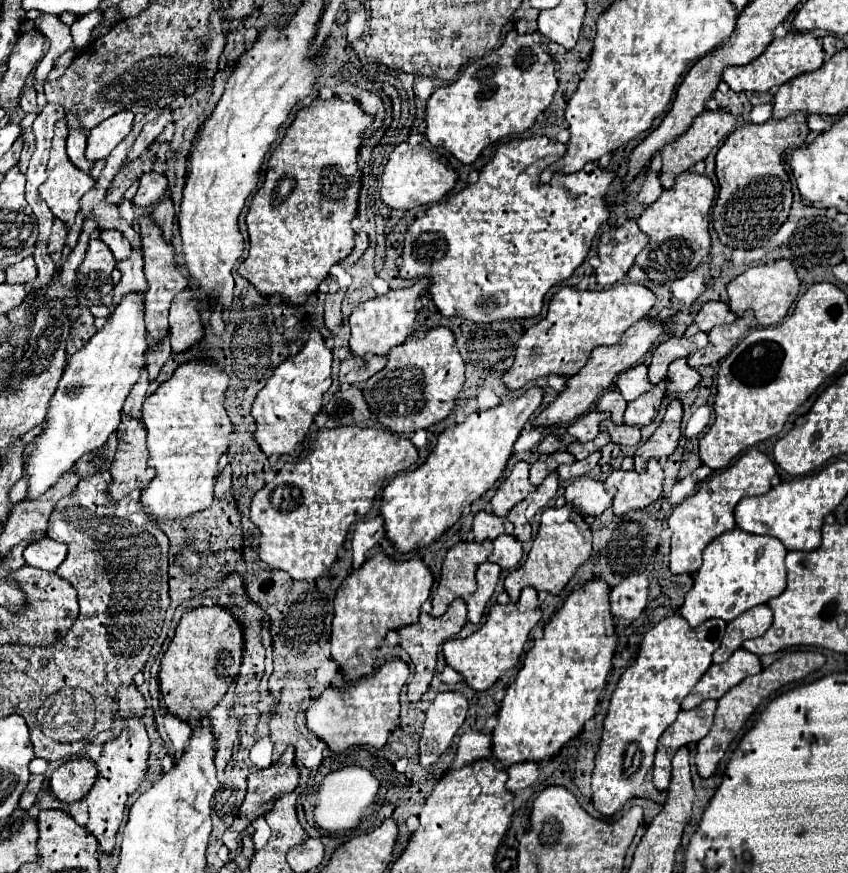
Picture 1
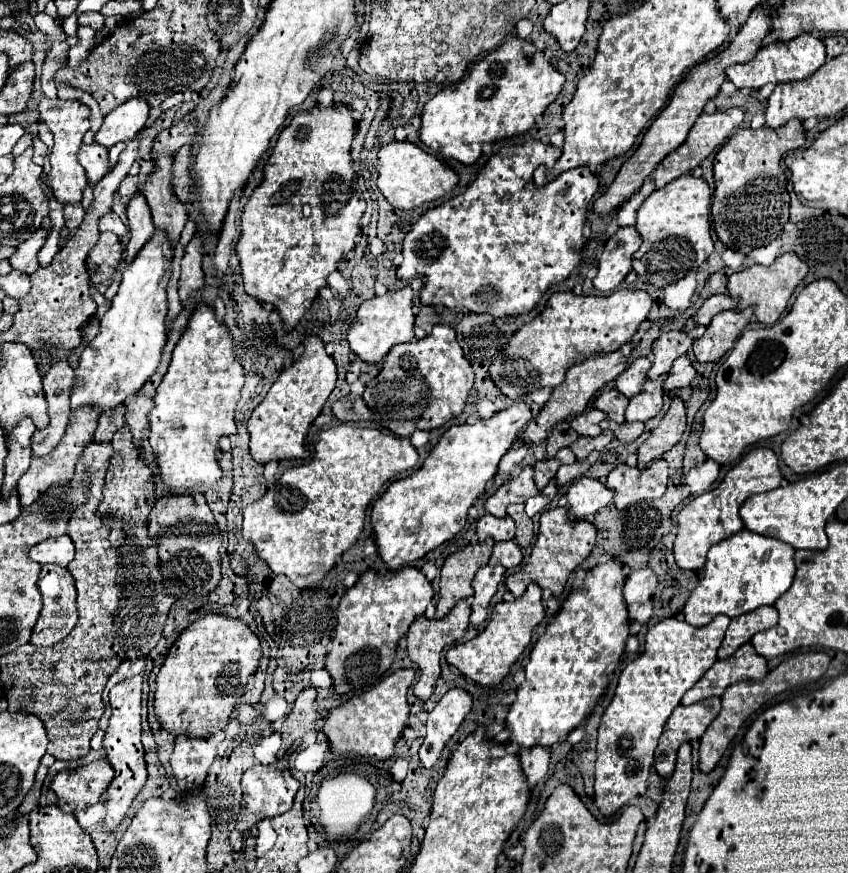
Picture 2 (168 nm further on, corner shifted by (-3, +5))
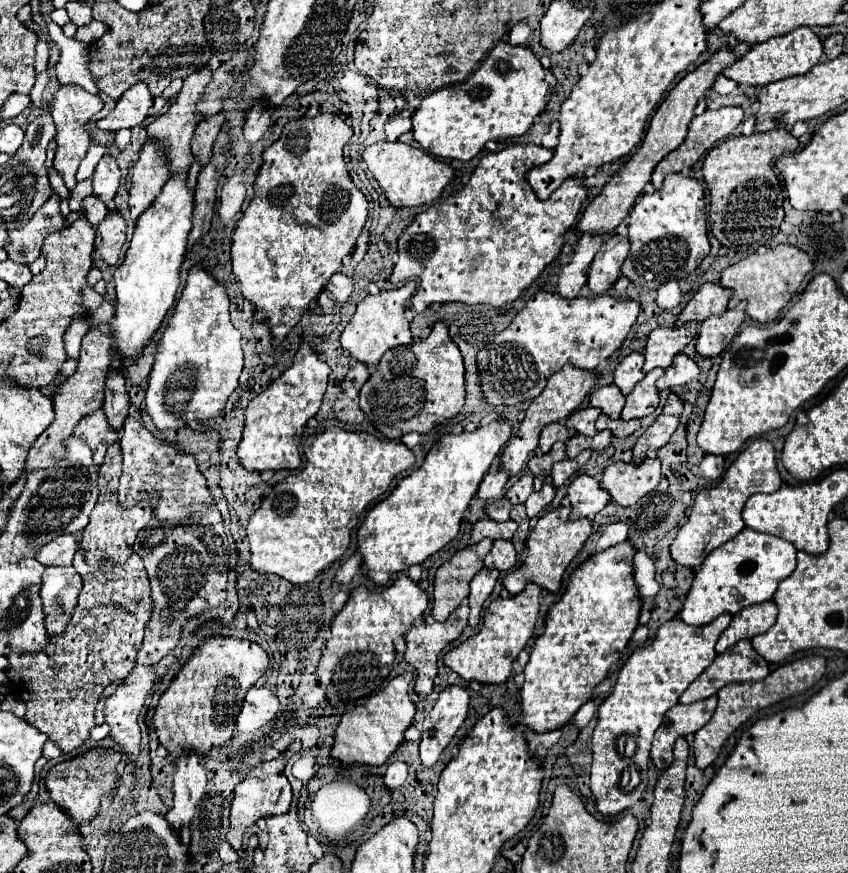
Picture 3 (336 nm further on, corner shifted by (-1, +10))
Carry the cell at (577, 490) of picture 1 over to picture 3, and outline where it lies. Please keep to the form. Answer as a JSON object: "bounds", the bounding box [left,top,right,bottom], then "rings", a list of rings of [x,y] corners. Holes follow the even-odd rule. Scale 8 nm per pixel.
{"bounds":[567,475,611,521],"rings":[[[579,475],[567,489],[567,497],[571,501],[573,513],[577,517],[585,517],[593,521],[593,517],[611,501],[609,493],[601,489],[599,481],[589,475]]]}

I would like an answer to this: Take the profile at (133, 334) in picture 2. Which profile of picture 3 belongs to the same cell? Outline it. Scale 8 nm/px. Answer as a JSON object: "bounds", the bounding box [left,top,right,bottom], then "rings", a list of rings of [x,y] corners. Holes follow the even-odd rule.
{"bounds":[107,173,193,363],"rings":[[[177,173],[163,185],[153,205],[137,219],[125,261],[115,271],[117,307],[107,333],[111,339],[111,363],[135,363],[141,359],[147,343],[153,339],[175,301],[179,287],[179,269],[185,259],[193,213],[193,195],[187,191],[185,183],[187,175]]]}

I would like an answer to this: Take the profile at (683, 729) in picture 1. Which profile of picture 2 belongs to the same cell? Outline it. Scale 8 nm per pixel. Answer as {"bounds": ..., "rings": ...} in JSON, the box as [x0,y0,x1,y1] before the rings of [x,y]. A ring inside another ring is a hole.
{"bounds":[655,698,721,778],"rings":[[[707,698],[691,706],[679,704],[679,708],[673,710],[659,738],[659,746],[655,750],[655,770],[659,776],[669,778],[673,774],[677,748],[681,746],[681,742],[701,738],[707,726],[719,714],[719,710],[721,710],[719,698]]]}

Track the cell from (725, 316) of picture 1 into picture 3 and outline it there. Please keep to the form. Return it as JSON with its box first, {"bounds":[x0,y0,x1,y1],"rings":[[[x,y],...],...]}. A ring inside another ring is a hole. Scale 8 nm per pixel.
{"bounds":[677,283,731,325],"rings":[[[703,283],[699,291],[693,295],[693,299],[687,303],[687,307],[681,311],[677,325],[683,325],[687,321],[705,321],[709,315],[721,315],[727,309],[731,297],[731,289],[725,289],[717,283]]]}

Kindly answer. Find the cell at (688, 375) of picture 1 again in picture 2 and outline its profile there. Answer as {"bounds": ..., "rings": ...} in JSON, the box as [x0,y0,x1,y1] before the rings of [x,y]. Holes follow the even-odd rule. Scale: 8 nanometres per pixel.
{"bounds":[663,356,695,390],"rings":[[[679,356],[675,362],[673,362],[673,368],[663,384],[663,390],[675,390],[675,388],[683,388],[683,386],[689,386],[691,380],[695,378],[695,368],[691,366],[689,358],[687,356]]]}

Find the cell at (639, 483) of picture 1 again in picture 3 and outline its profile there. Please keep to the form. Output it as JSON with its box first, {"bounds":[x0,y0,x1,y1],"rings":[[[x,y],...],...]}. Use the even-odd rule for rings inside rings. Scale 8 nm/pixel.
{"bounds":[601,457,661,507],"rings":[[[647,457],[641,465],[611,463],[601,475],[601,487],[609,491],[611,499],[623,507],[633,505],[643,495],[651,493],[661,479],[661,461]]]}

